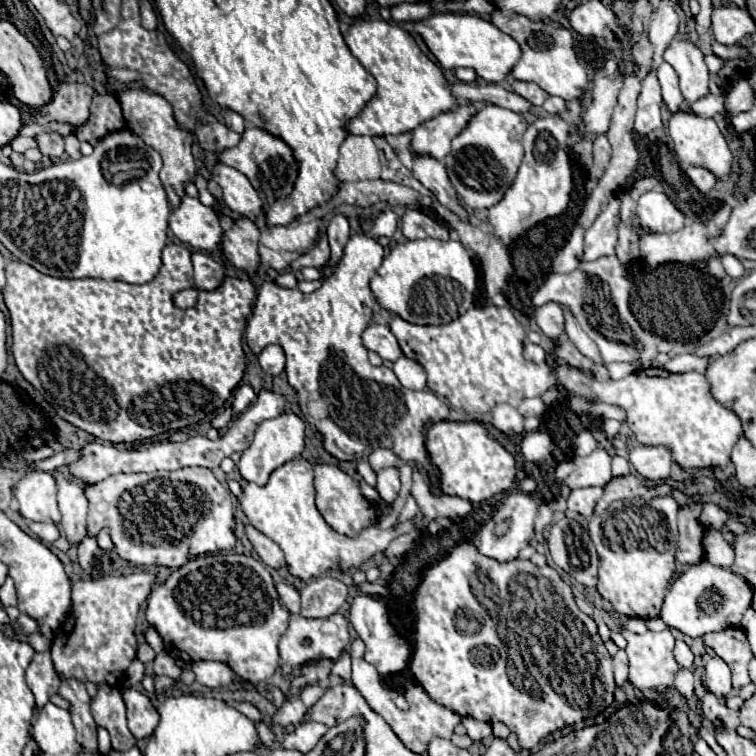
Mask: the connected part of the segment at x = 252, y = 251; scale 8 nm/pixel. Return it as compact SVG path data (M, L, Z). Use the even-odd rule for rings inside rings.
M248 218L236 220L234 228L224 232L222 240L222 252L226 258L240 270L254 276L260 266L260 254L258 254L258 238L260 232L256 224Z

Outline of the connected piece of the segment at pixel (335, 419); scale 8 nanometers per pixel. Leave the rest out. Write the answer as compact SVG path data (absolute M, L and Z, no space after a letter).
M366 234L350 236L344 256L338 262L336 272L324 280L324 284L312 294L302 294L300 290L282 288L276 282L264 282L258 288L256 306L252 318L246 326L246 344L254 354L261 352L270 344L280 344L286 350L286 374L290 386L298 392L298 404L304 420L314 426L322 434L322 446L328 454L338 460L354 460L360 454L366 454L368 446L386 446L394 448L394 454L406 464L416 464L426 474L436 480L438 470L428 462L428 454L424 448L424 426L426 422L448 420L450 408L430 390L408 390L404 388L396 374L386 366L372 366L368 362L368 352L362 344L362 332L372 320L372 290L370 278L376 274L384 258L384 250L378 242L372 242Z

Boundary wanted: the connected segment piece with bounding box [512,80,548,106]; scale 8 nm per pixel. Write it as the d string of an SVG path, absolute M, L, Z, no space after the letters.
M514 80L512 82L512 90L524 98L528 98L532 102L532 106L542 106L544 100L548 98L548 94L534 82L522 82L522 80Z

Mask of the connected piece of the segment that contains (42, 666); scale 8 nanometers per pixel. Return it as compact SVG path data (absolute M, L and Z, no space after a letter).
M50 652L34 654L30 666L26 668L26 682L40 708L46 702L50 702L50 696L54 696L58 692L60 682L62 682L60 674L56 672L56 668L52 664Z

